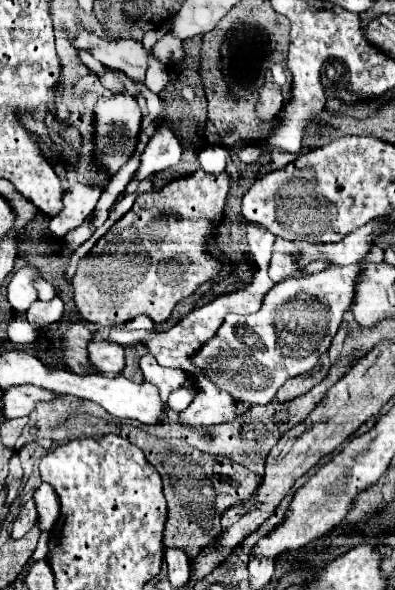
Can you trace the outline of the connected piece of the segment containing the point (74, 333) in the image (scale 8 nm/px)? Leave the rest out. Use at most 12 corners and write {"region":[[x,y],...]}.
{"region":[[74,322],[64,338],[64,362],[80,376],[98,374],[88,360],[92,332]]}

